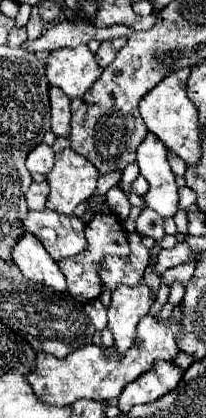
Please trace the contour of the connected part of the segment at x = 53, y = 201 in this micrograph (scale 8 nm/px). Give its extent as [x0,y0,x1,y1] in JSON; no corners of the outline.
[46,137,98,215]

